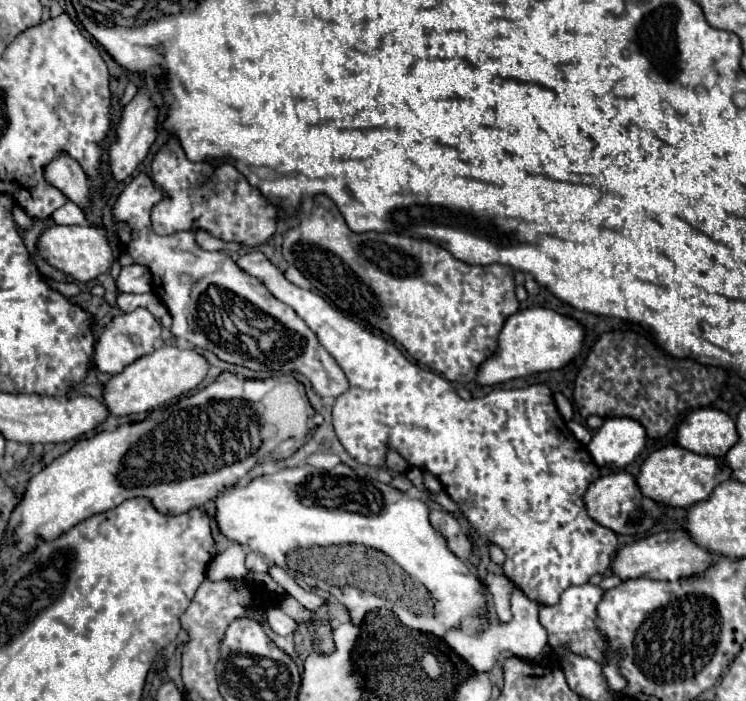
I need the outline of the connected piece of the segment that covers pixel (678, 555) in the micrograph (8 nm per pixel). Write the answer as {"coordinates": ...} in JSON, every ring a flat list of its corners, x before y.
{"coordinates":[[673,530,673,532,659,532,623,546,617,552,611,568,613,568,613,574,619,576,621,580,635,580,635,578,679,580,679,578,703,572,711,562,713,562,713,556,703,548,695,546,685,530]]}

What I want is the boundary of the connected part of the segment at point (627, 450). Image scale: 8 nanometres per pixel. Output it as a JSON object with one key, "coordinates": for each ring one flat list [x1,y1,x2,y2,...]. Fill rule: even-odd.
{"coordinates":[[615,418,603,422,587,444,587,450,601,468,625,468,643,452,645,442,647,432,643,432,643,424,637,420]]}

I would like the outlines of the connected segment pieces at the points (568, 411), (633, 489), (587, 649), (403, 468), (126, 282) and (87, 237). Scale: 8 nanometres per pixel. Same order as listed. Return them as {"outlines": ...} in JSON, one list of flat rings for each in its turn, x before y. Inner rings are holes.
{"outlines":[[[555,392,555,404,557,404,557,408,559,408,559,412,561,412,561,416,565,420,573,420,573,414,575,414,573,412,573,404,563,392]],[[613,472,591,482,591,486,585,492,585,508,587,514,601,526,613,530,615,534,629,536,643,536,661,516,659,504,653,502,651,498,645,498,637,488,635,478,627,472]],[[581,584,571,586,561,594,559,604,555,606,539,606,539,622,549,634,549,646,567,646,571,652,581,656,591,656,593,660,603,662,605,652,605,638,595,628,595,616,597,616,597,602,601,600,603,590,593,584]],[[393,450,387,454,387,466,393,472,407,472,407,468,409,468,409,464,397,452,393,452]],[[141,264,123,266,121,274,117,278,117,290,119,292,151,292,151,272,149,268,143,268]],[[53,224,49,228,43,230,43,234,37,240,37,252,39,256,51,264,53,268,73,276,79,282,89,282,93,278,97,278,99,274,107,272,111,262,113,262,113,254,107,242,107,236,103,230,99,228,85,228,85,226,59,226]]]}

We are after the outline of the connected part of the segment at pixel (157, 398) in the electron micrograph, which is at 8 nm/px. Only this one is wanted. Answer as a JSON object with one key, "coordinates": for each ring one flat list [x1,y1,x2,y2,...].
{"coordinates":[[161,346,153,354,141,356,133,364,129,364,123,372,109,378,103,386,103,402,113,416,129,416,139,412,149,412,171,398,177,398,193,388,205,378,207,374,207,360,197,354,195,350,183,350,177,346]]}

